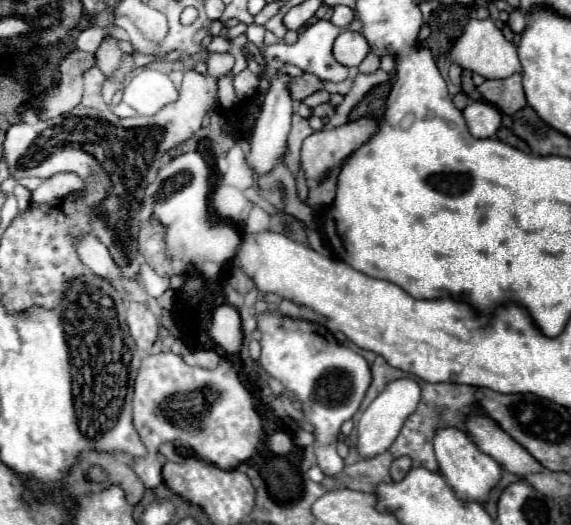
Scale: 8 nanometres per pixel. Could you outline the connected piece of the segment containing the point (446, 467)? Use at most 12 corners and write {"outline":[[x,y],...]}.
{"outline":[[436,429],[440,473],[458,499],[488,503],[502,467],[464,431]]}

